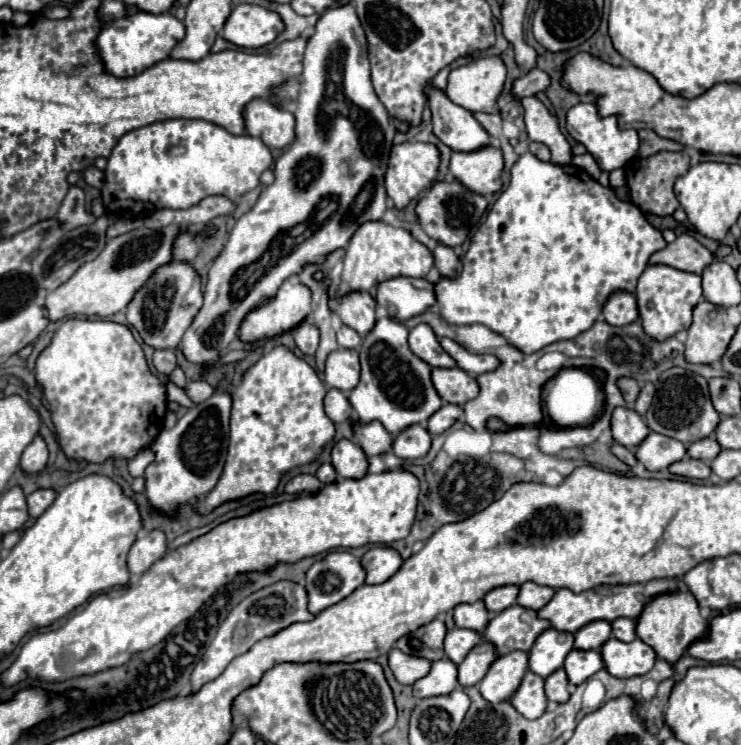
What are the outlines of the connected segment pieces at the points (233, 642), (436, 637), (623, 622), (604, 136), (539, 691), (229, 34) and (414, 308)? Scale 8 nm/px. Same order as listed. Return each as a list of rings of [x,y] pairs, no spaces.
[[[278,581],[274,585],[268,585],[252,595],[248,595],[240,605],[236,605],[236,609],[232,609],[232,613],[226,617],[226,621],[220,625],[214,641],[210,643],[208,651],[204,653],[204,657],[198,661],[198,665],[192,671],[190,677],[190,693],[198,693],[202,685],[206,685],[208,681],[214,681],[226,667],[228,663],[238,657],[244,655],[246,651],[250,651],[250,647],[264,639],[264,637],[272,637],[278,631],[300,623],[300,621],[312,621],[314,615],[308,611],[308,595],[304,585],[294,583],[294,581]]]
[[[434,619],[422,627],[418,627],[416,631],[400,637],[396,641],[396,647],[408,655],[438,661],[444,657],[444,635],[446,635],[444,621]]]
[[[620,617],[612,621],[612,635],[624,643],[630,643],[636,639],[636,621]]]
[[[578,103],[578,105],[574,105],[566,115],[566,121],[568,121],[566,127],[568,127],[568,133],[578,143],[582,143],[588,149],[588,153],[598,161],[602,171],[614,171],[618,167],[624,167],[636,155],[636,151],[640,147],[640,139],[638,139],[636,129],[620,129],[618,119],[614,115],[598,117],[596,109],[598,109],[596,103]]]
[[[526,671],[518,691],[512,695],[510,703],[518,713],[528,719],[538,719],[546,711],[546,695],[544,695],[544,679],[532,671]]]
[[[238,5],[232,9],[222,35],[238,47],[256,49],[272,43],[282,31],[284,21],[278,13],[260,5]]]
[[[394,277],[392,281],[384,281],[376,289],[376,301],[378,305],[388,309],[388,315],[398,319],[398,321],[408,321],[412,317],[422,315],[428,307],[436,303],[436,293],[434,293],[434,283],[428,279],[412,279],[412,277]]]

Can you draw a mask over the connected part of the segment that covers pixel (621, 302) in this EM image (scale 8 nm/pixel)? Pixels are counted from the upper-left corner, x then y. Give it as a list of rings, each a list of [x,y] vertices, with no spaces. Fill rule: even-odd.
[[[618,291],[618,293],[612,293],[610,299],[606,301],[604,305],[604,311],[602,311],[604,319],[610,323],[610,325],[630,325],[638,319],[638,307],[636,307],[636,297],[632,293],[626,293],[626,291]]]

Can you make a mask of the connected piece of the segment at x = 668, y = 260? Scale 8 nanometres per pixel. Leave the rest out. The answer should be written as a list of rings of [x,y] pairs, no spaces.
[[[688,233],[678,235],[676,241],[668,243],[666,249],[654,253],[652,259],[650,259],[652,265],[664,263],[664,265],[670,265],[670,267],[674,267],[674,269],[690,271],[690,273],[698,273],[698,275],[700,275],[712,261],[714,261],[712,253],[710,253],[702,243],[698,243],[692,235],[688,235]]]

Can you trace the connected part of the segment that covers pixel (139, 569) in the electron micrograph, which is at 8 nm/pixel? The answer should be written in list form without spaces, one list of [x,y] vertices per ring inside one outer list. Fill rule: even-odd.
[[[162,531],[142,533],[128,551],[128,569],[132,575],[146,573],[168,551],[166,535]]]

